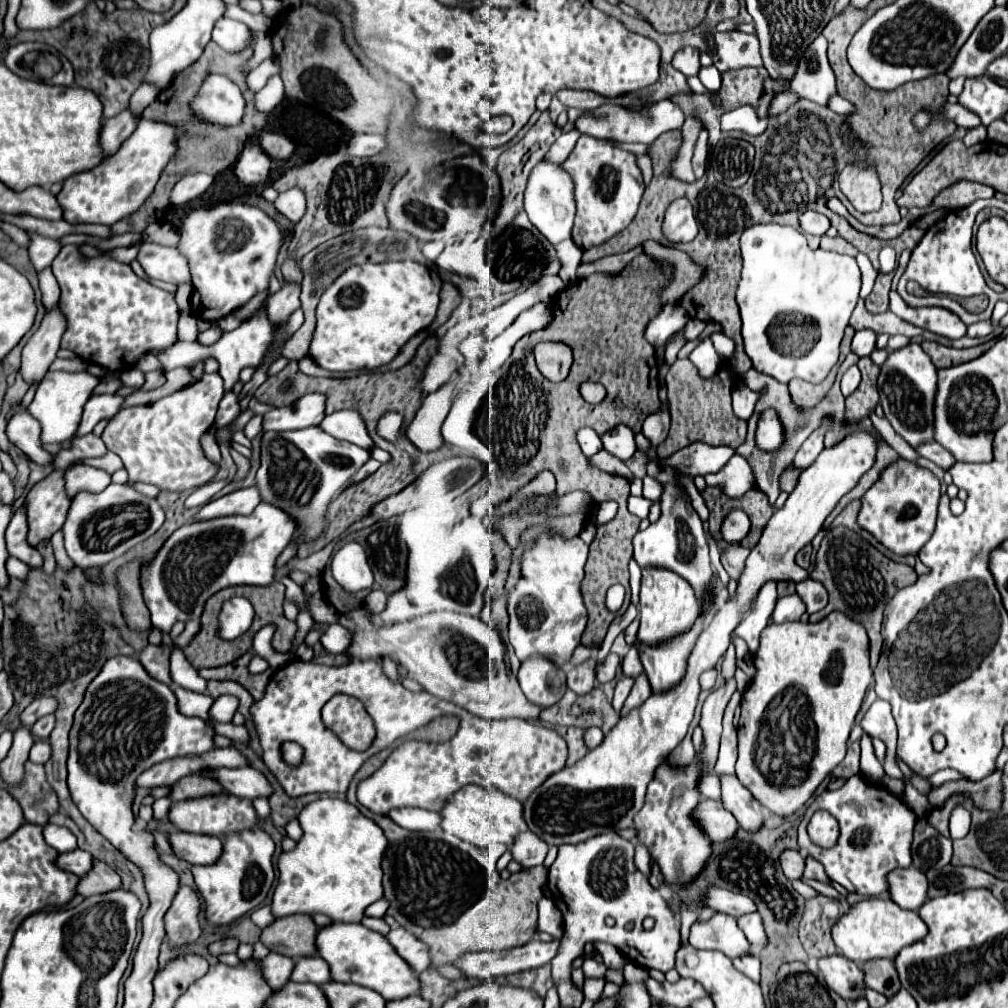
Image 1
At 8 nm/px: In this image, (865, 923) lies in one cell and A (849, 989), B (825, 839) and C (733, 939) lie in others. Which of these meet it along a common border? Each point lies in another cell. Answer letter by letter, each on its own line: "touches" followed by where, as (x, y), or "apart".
A: touches (850, 959)
B: apart
C: apart

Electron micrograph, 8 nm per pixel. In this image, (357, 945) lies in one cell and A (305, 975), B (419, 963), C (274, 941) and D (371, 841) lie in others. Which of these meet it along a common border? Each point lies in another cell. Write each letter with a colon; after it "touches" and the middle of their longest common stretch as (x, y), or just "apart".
A: touches (328, 965)
B: touches (400, 955)
C: touches (316, 941)
D: touches (346, 922)

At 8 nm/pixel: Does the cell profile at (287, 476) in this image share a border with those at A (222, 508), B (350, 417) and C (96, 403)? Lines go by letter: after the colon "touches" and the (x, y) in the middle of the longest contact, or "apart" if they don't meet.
A: touches (259, 492)
B: touches (343, 439)
C: apart

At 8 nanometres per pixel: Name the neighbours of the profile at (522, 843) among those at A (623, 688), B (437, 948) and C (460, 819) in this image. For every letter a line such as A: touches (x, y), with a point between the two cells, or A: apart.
A: apart
B: touches (534, 865)
C: touches (518, 835)

